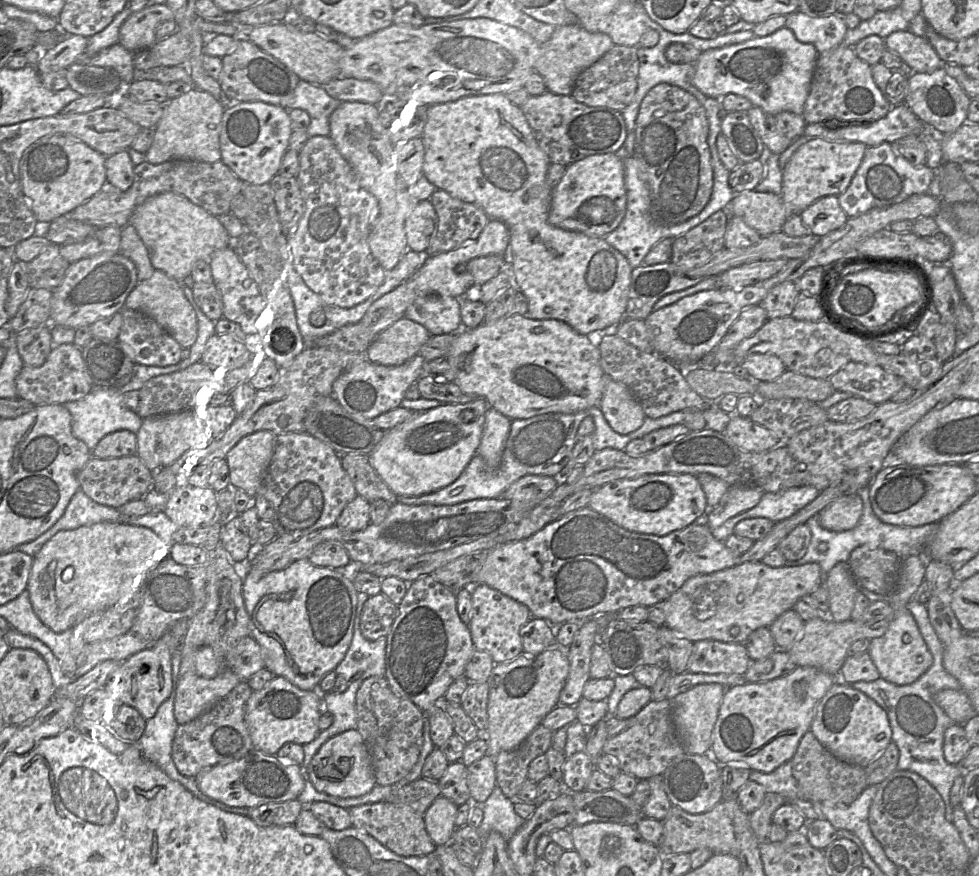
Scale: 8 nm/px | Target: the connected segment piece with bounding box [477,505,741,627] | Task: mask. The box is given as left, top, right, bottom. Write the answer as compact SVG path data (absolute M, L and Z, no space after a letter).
M588 505L560 516L558 519L548 523L541 530L528 538L497 545L487 551L486 554L484 564L477 575L477 584L486 584L491 588L497 589L502 594L526 605L533 617L544 619L553 627L560 626L567 622L582 623L585 620L596 618L603 614L616 614L621 609L629 606L640 605L650 607L659 602L666 602L666 600L689 578L697 575L712 574L717 571L732 568L735 565L738 565L738 558L741 556L734 554L729 548L727 548L725 542L715 539L713 537L712 530L707 524L700 525L692 523L681 530L673 531L665 536L642 534L620 527L602 514L591 509Z

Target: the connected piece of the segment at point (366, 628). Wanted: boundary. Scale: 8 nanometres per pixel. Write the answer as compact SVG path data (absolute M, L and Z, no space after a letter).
M382 592L369 596L361 613L362 635L370 641L386 636L397 616L397 610L398 607Z

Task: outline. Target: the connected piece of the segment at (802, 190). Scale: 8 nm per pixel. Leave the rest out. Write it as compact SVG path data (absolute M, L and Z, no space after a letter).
M811 138L794 152L782 170L781 199L791 213L800 213L818 199L839 196L849 187L867 146L859 142L827 141Z

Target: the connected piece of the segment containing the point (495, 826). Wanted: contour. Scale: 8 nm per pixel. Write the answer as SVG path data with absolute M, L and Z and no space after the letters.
M496 785L487 800L481 805L483 819L477 827L481 838L485 839L492 831L499 832L508 842L525 819L516 814L514 800L506 797Z

